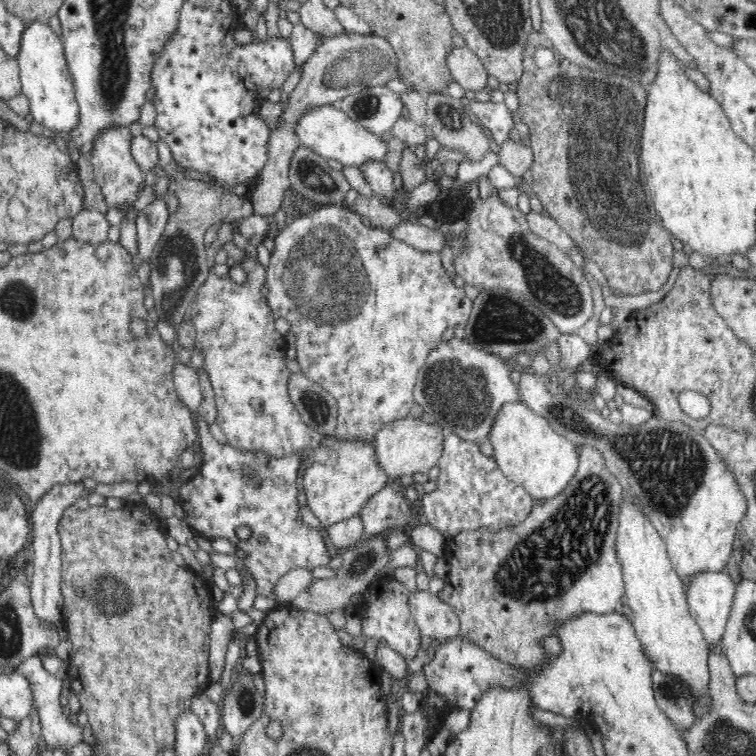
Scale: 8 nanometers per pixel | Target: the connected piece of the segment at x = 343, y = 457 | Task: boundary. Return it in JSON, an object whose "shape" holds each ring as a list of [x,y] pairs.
{"shape":[[[326,434],[322,438],[321,446],[306,452],[308,457],[304,464],[305,470],[300,476],[308,499],[307,506],[320,521],[319,528],[360,515],[368,500],[387,485],[388,477],[378,464],[373,442],[338,441],[334,434]]]}

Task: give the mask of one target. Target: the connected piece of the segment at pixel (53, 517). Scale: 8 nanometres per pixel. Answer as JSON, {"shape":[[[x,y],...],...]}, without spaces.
{"shape":[[[56,484],[52,490],[48,490],[42,500],[33,506],[32,522],[34,543],[34,560],[32,565],[31,598],[35,612],[47,627],[54,627],[56,623],[63,620],[62,606],[63,596],[61,594],[61,540],[58,525],[62,520],[64,511],[72,507],[76,500],[85,494],[85,488],[80,484],[62,485]]]}

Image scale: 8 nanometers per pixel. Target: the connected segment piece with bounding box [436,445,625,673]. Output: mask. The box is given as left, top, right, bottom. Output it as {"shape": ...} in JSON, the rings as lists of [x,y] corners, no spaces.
{"shape":[[[592,445],[578,447],[577,468],[566,490],[550,500],[534,499],[530,514],[514,526],[482,526],[449,538],[445,559],[450,571],[445,586],[436,594],[454,609],[459,619],[459,636],[489,652],[504,663],[533,673],[549,659],[540,639],[554,634],[561,618],[573,619],[584,612],[612,614],[625,596],[621,562],[618,561],[620,502],[625,498],[616,476],[610,473],[602,453]]]}

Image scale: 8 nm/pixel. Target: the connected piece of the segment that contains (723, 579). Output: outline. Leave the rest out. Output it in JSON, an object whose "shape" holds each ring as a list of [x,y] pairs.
{"shape":[[[702,570],[686,578],[685,593],[689,612],[701,628],[708,646],[714,646],[721,640],[728,618],[730,618],[736,585],[729,572],[726,571]]]}

